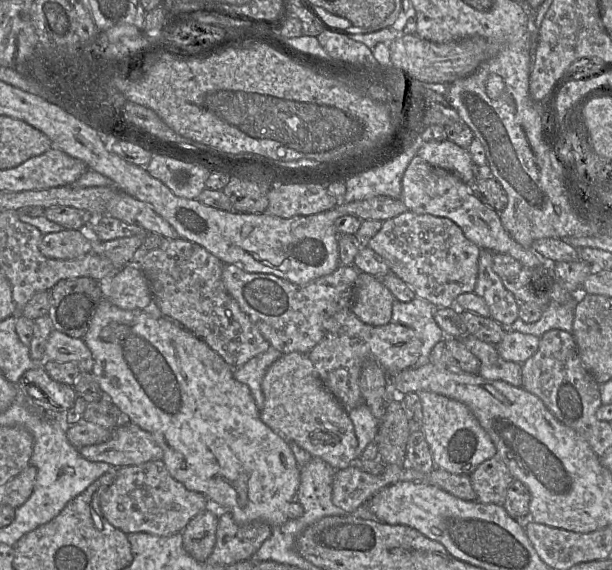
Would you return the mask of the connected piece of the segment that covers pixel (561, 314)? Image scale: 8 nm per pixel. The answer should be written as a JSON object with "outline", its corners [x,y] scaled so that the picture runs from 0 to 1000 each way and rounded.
{"outline":[[[943,521],[923,532],[899,530],[887,542],[884,558],[874,567],[859,567],[846,556],[830,579],[884,591],[904,577],[935,584]]]}

